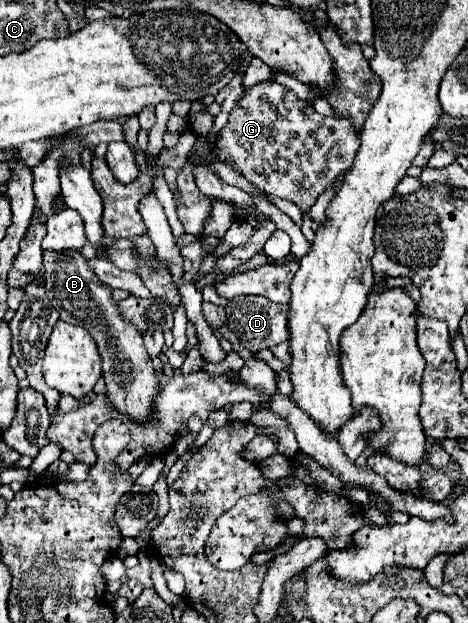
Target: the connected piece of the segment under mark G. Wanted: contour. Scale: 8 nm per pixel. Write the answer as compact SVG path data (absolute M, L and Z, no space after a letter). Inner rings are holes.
M261 82L255 84L249 92L243 92L239 108L231 112L229 122L219 132L219 142L215 144L219 160L225 160L263 192L289 200L297 204L301 210L311 208L317 196L333 184L335 176L351 168L357 150L359 136L355 136L355 130L351 128L349 120L321 116L309 102L297 98L297 94L293 94L277 82Z

